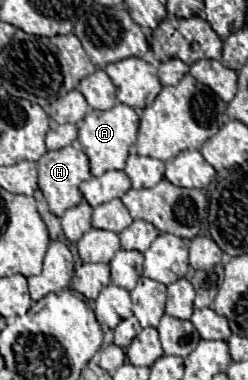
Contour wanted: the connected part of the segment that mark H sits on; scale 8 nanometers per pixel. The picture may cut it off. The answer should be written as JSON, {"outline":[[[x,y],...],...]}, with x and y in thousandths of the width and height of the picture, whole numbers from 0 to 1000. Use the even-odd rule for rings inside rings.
{"outline":[[[315,379],[185,400],[153,421],[153,489],[226,568],[331,532],[315,489],[363,463],[355,416]]]}

